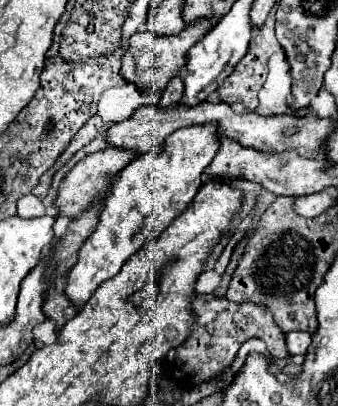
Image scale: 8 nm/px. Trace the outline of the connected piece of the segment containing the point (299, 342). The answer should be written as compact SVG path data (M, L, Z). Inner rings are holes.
M289 332L285 336L285 340L287 340L287 352L291 356L305 354L309 348L309 342L311 342L311 334L309 332Z

